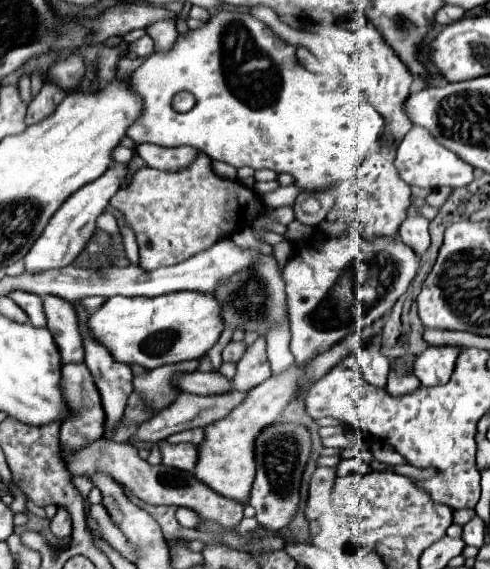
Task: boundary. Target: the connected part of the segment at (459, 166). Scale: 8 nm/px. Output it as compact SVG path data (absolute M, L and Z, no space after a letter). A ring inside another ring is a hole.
M412 129L402 139L394 165L398 169L398 175L408 183L424 189L440 189L440 187L462 187L468 185L474 179L474 167L464 163L460 157L456 157L452 151L442 147L428 131L424 129ZM412 133L412 135L410 135Z

